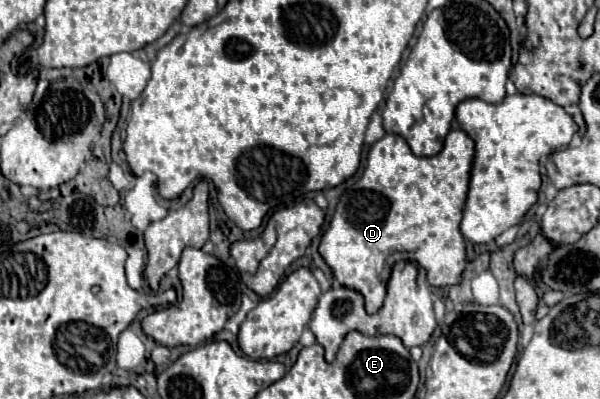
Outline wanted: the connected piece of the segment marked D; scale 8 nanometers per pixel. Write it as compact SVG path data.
M449 131L445 137L445 147L441 153L431 157L417 157L407 147L405 139L399 135L385 135L377 143L373 143L367 167L363 171L363 177L347 191L343 193L335 215L329 223L329 229L321 237L319 253L327 261L327 265L333 269L333 275L337 281L345 287L351 287L355 291L361 291L365 297L365 309L369 313L377 313L383 305L383 295L387 291L389 273L385 273L383 261L387 265L387 259L397 251L413 251L413 261L417 261L423 269L427 269L427 281L433 287L451 287L459 285L463 281L463 271L467 267L467 247L465 239L461 235L461 217L463 217L463 205L469 191L469 173L473 167L475 157L475 143L465 131Z

